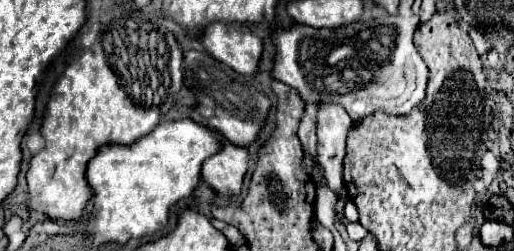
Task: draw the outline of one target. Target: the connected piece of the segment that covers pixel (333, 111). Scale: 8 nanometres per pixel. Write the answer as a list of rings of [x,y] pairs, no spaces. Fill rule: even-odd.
[[[322,104],[316,114],[316,160],[324,170],[324,180],[330,190],[340,190],[342,182],[342,160],[346,148],[346,136],[352,128],[352,120],[342,106]]]

